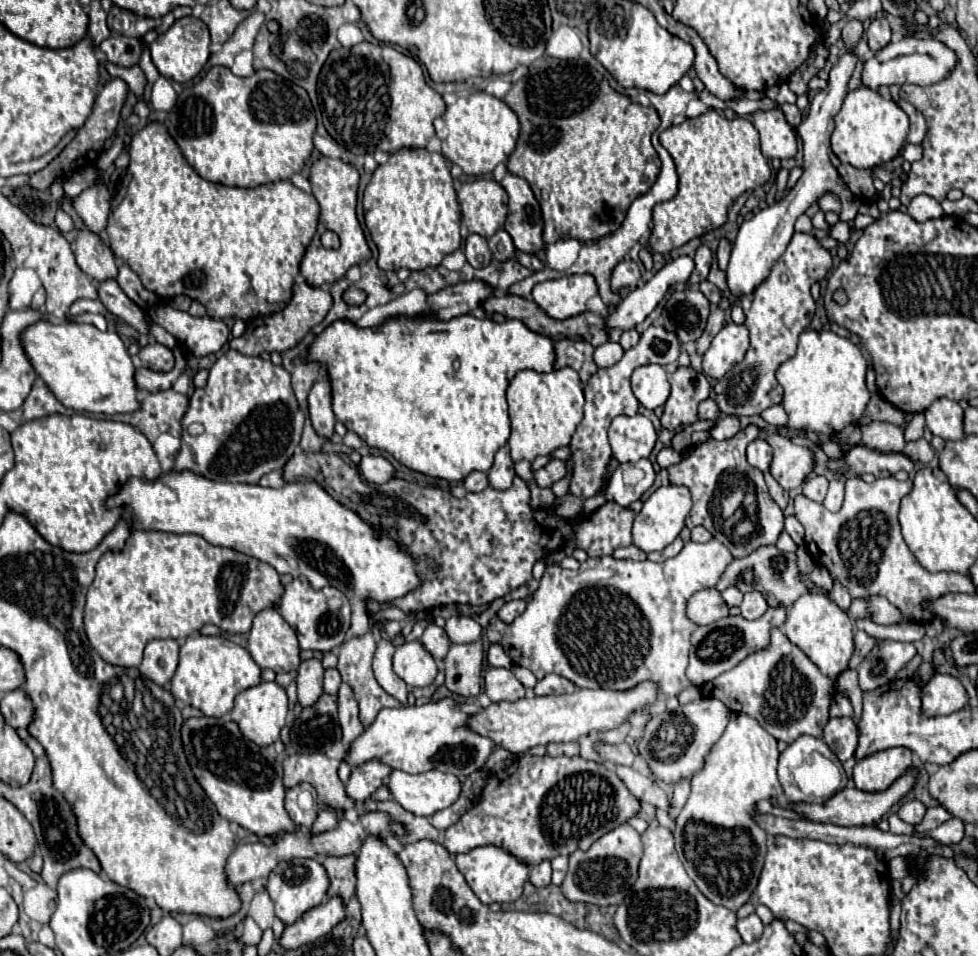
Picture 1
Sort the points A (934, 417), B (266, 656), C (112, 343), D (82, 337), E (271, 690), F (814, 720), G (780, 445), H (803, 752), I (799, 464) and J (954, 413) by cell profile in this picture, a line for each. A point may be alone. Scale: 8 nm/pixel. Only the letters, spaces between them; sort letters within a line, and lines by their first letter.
A J
B
C D
E
F
G I
H

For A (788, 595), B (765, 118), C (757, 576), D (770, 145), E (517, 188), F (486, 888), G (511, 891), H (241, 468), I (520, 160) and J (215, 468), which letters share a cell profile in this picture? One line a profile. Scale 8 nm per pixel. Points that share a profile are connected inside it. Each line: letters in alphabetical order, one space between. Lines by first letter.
A C
B D
E
F G
H J
I

